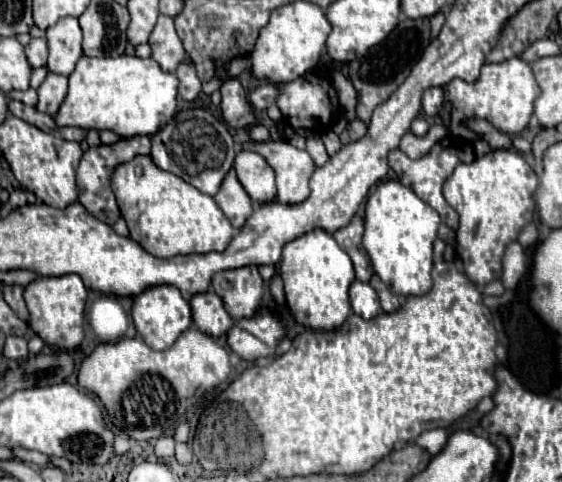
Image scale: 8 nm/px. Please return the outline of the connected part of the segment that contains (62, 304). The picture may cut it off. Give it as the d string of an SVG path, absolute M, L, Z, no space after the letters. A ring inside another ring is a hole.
M76 274L58 276L58 278L34 278L24 288L24 300L30 312L30 328L48 344L60 350L72 350L80 346L84 338L82 322L84 322L84 306L86 306L88 290Z

